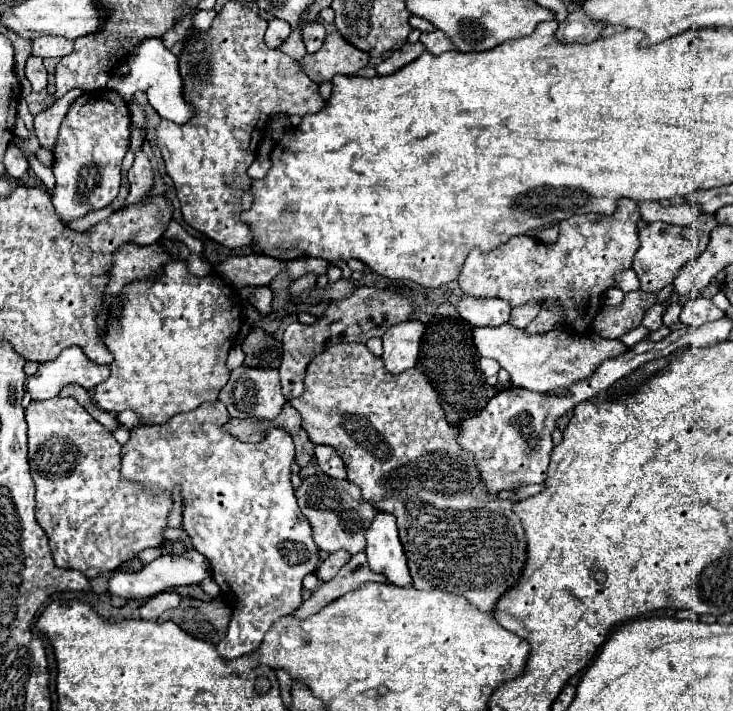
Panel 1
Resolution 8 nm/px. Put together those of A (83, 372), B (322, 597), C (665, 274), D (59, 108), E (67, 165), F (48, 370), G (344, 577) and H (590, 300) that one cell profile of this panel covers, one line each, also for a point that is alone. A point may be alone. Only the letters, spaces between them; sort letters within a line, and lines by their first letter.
A F
B G
C
D
E
H

